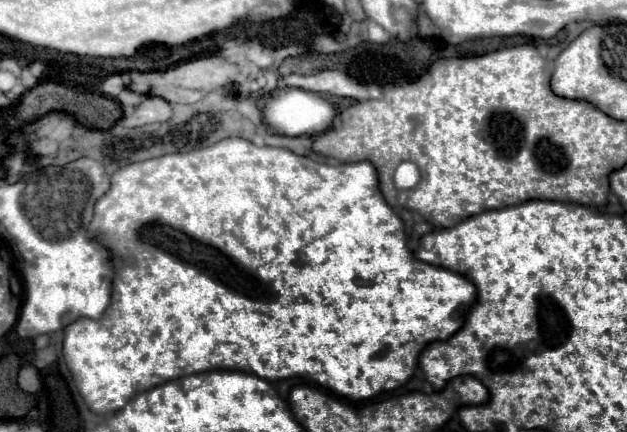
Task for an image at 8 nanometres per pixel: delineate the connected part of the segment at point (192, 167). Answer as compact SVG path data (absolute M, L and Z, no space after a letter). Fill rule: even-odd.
M239 137L223 139L199 151L163 155L157 159L121 167L113 173L111 189L103 195L103 199L95 203L95 215L89 227L89 235L109 247L115 257L125 259L125 263L119 265L115 271L111 293L113 307L109 305L105 315L97 321L77 319L75 323L71 323L71 327L65 329L67 367L87 407L99 415L111 415L119 411L141 391L149 391L171 379L215 369L253 373L267 381L289 379L285 377L287 369L289 375L309 377L311 381L319 383L321 387L333 389L345 399L373 399L383 391L393 391L405 385L417 369L421 351L435 341L447 341L451 335L455 335L455 331L463 327L471 307L475 305L475 285L469 279L463 279L463 275L455 275L453 271L427 265L407 249L403 221L383 199L377 169L371 163L361 161L325 165L309 157L301 157L289 149L257 147L251 141Z

